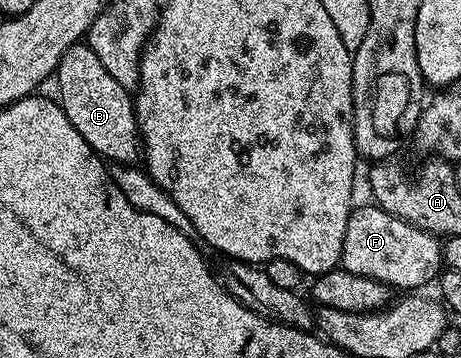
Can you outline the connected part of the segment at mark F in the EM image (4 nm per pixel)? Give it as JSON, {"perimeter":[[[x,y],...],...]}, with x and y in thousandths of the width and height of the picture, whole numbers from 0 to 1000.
{"perimeter":[[[781,573],[761,581],[755,634],[746,634],[740,749],[857,810],[872,807],[863,813],[913,810],[907,804],[922,785],[939,788],[952,771],[963,740],[963,684],[952,665],[833,589],[820,573]]]}

